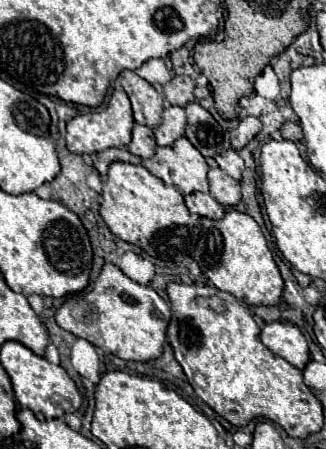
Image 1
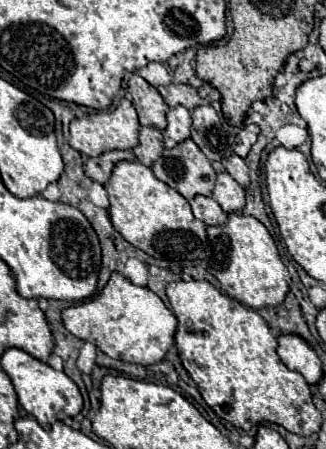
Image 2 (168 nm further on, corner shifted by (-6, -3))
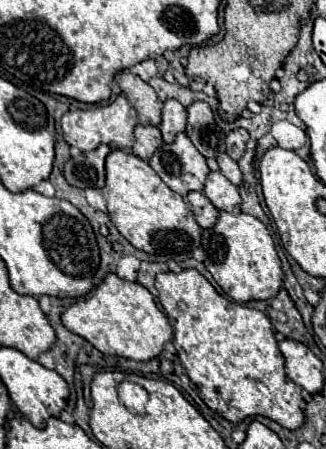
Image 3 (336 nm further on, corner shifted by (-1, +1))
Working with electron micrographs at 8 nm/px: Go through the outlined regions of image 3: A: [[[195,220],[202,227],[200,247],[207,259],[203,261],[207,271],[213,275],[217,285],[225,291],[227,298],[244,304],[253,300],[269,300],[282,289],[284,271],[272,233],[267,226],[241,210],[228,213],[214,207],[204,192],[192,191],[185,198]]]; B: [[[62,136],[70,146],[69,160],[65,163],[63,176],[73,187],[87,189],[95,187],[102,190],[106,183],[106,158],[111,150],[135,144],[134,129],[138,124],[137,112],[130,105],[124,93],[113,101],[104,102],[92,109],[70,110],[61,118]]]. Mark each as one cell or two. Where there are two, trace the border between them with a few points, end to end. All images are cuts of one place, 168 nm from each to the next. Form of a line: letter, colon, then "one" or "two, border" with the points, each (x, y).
A: two, border (220, 211), (214, 225), (202, 229)
B: two, border (70, 148), (76, 147), (85, 152), (103, 143), (111, 149)

